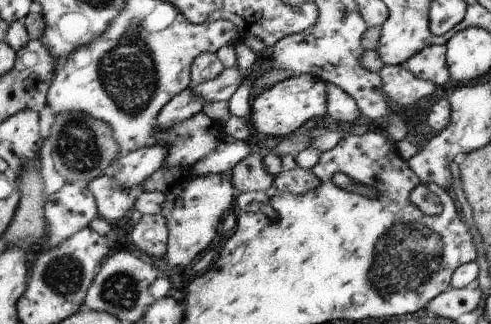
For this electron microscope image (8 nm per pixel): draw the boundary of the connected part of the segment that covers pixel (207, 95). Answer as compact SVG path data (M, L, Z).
M236 65L234 68L225 68L216 79L204 82L203 84L193 85L189 88L198 98L204 98L207 103L213 101L230 101L238 86L242 85L244 74L240 72Z

